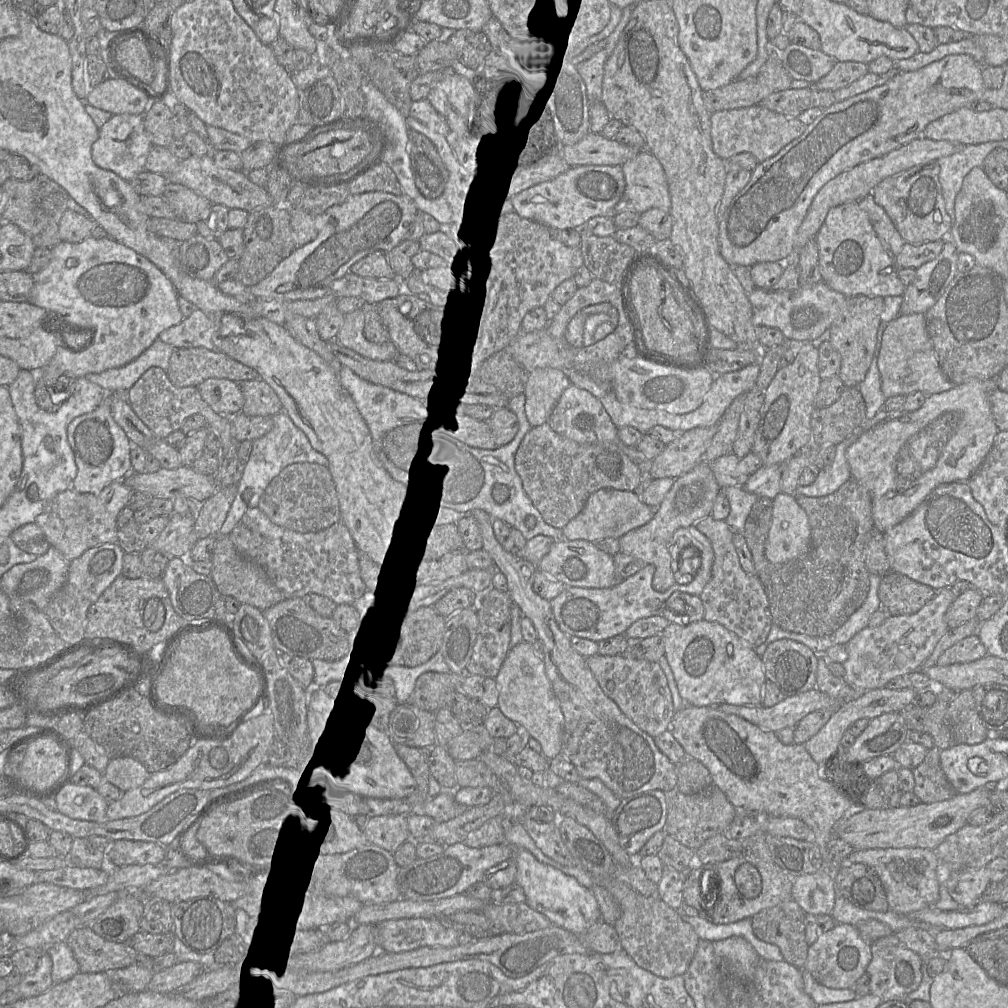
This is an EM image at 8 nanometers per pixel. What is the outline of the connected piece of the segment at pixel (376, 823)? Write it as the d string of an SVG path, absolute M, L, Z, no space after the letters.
M384 815L368 819L363 833L370 844L394 853L400 845L410 840L408 815Z

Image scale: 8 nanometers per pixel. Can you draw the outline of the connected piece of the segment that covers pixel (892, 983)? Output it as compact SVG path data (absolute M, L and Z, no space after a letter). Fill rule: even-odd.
M895 934L877 939L871 944L872 958L866 968L870 976L870 994L878 996L883 1002L905 1001L905 997L915 991L922 980L922 959L908 949Z

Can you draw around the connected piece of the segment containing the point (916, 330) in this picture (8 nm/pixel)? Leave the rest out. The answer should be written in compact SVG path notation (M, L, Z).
M923 313L908 315L899 314L890 323L887 323L882 338L878 368L881 375L881 390L885 398L897 395L907 396L915 392L923 392L927 396L931 396L933 394L948 391L956 386L946 377L940 367L938 357L927 330L926 316Z

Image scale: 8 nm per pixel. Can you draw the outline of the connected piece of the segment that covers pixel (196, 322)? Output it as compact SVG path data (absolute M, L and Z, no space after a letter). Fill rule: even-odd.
M197 308L179 324L161 332L158 339L175 348L204 347L217 350L213 334L219 331L220 325L221 317L217 314L206 314Z

